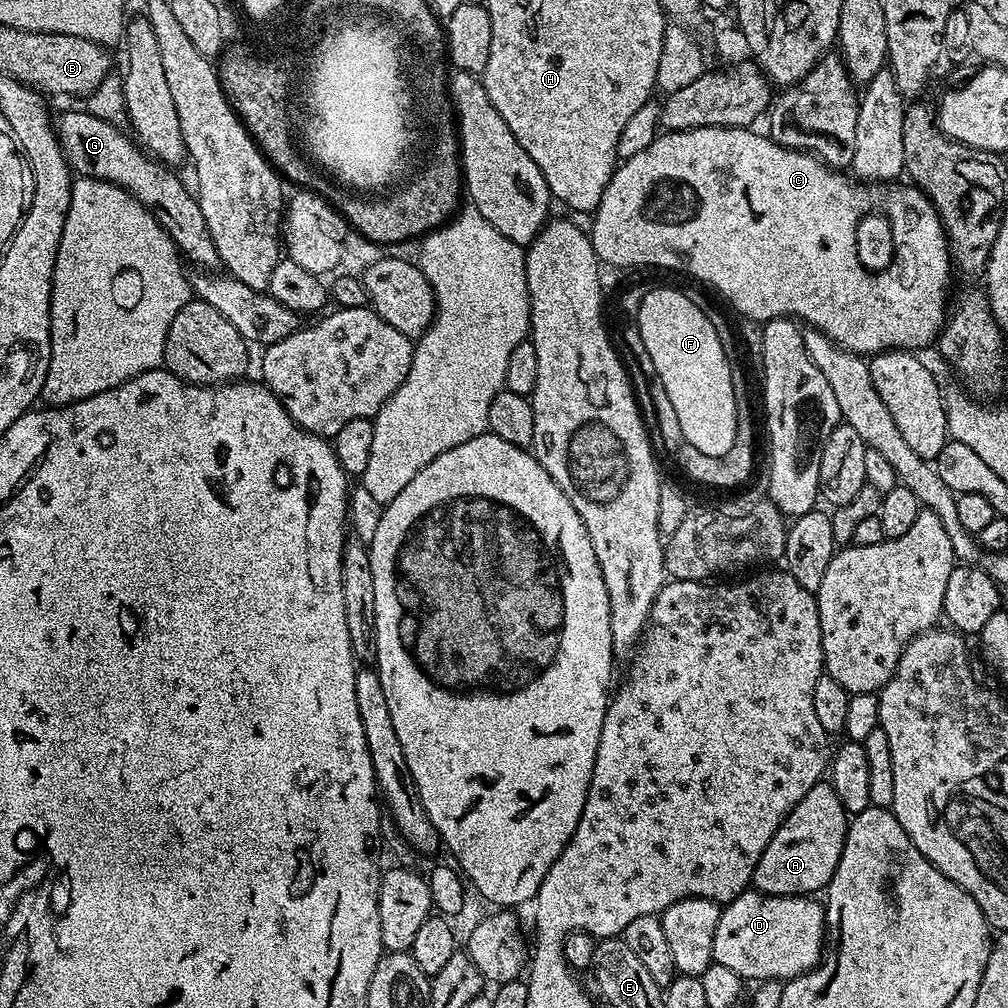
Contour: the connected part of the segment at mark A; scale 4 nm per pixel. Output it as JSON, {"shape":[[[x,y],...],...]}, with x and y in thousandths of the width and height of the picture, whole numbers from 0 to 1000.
{"shape":[[[824,777],[809,778],[782,806],[768,831],[760,839],[746,868],[745,880],[762,889],[796,889],[820,882],[839,835],[843,808],[835,800]]]}

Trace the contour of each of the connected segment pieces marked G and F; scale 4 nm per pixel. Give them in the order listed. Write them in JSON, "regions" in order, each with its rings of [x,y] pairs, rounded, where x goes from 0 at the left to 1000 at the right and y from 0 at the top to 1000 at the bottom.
{"regions":[[[[85,109],[67,111],[58,119],[58,134],[63,156],[76,172],[92,175],[94,179],[108,179],[124,190],[131,191],[148,210],[157,212],[160,224],[167,229],[167,233],[188,263],[195,262],[198,265],[195,267],[198,268],[217,267],[218,257],[204,228],[204,216],[200,216],[198,199],[188,189],[188,184],[186,187],[171,172],[174,170],[160,165],[154,158],[144,154],[130,138],[127,140],[119,129],[116,124],[90,115]]],[[[671,286],[642,287],[634,308],[629,312],[629,321],[635,326],[641,351],[645,359],[649,359],[649,367],[657,383],[661,383],[661,391],[673,415],[674,432],[678,439],[696,450],[721,450],[726,441],[726,381],[722,381],[722,377],[728,372],[728,361],[718,350],[715,326],[710,326],[705,315],[681,291]]]]}

